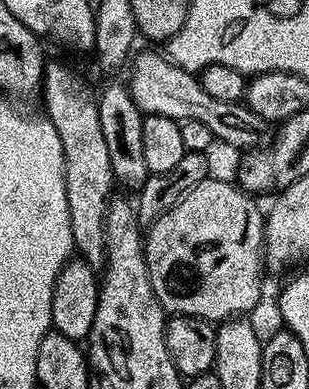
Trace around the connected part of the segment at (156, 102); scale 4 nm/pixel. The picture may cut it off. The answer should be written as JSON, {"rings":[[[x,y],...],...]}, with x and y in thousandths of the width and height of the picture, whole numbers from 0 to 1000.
{"rings":[[[531,134],[450,136],[427,149],[430,170],[427,157],[414,170],[411,216],[417,242],[430,247],[430,260],[460,293],[540,296],[579,314],[634,306],[683,334],[683,347],[706,365],[718,362],[754,383],[780,383],[777,388],[828,383],[861,360],[864,316],[848,301],[825,296],[825,285],[812,285],[803,270],[780,260],[718,265],[686,244],[670,244],[647,206],[602,177],[579,175]]]}

